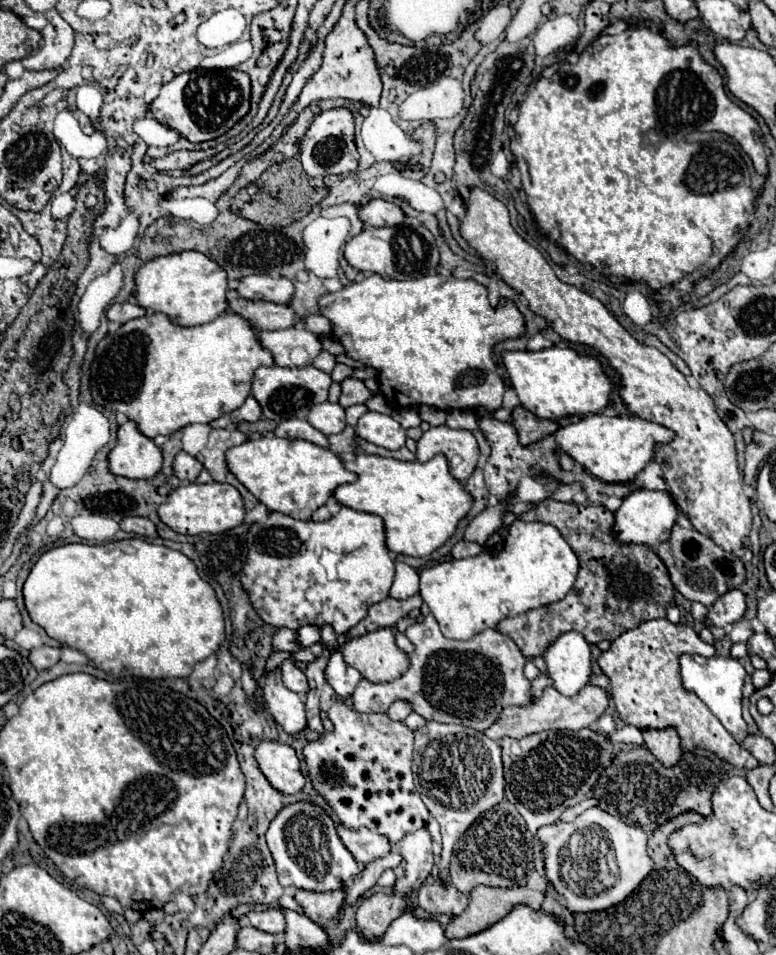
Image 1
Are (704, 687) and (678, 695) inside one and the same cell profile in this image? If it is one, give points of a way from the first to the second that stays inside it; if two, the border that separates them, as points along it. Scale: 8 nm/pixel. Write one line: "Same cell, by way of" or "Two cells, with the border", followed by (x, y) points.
Two cells, with the border (680, 666), (684, 686), (688, 690), (694, 691), (696, 696), (706, 703), (706, 706), (708, 706), (713, 714)

